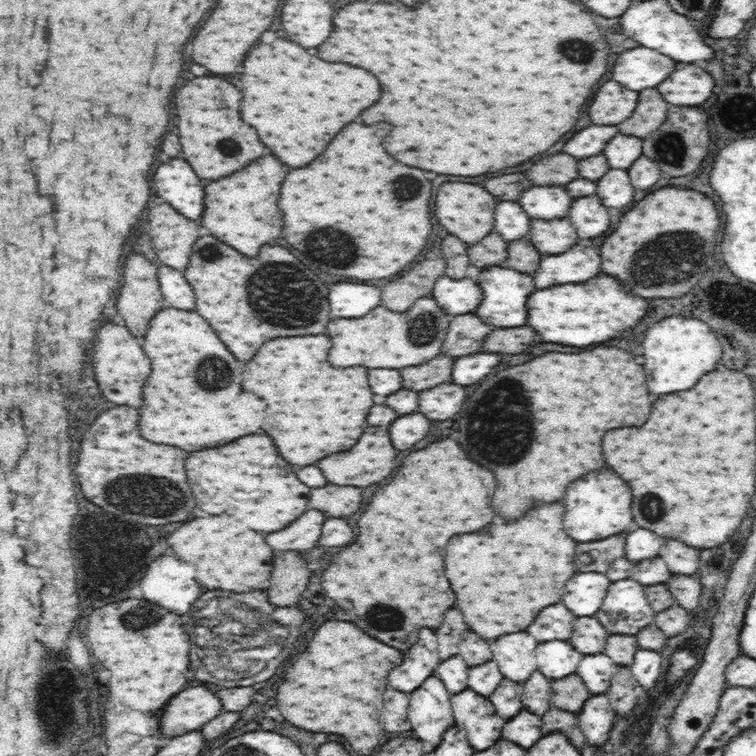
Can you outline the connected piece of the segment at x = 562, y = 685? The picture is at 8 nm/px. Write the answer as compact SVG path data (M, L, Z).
M572 674L562 680L554 680L551 684L550 702L554 708L562 708L568 712L580 712L584 702L590 698L584 682L578 674Z

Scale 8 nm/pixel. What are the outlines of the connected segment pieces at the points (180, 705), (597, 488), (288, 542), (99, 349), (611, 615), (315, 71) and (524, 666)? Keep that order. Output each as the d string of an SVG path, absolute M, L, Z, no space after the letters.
M192 669L184 674L188 679L187 687L196 688L186 688L176 694L172 702L168 702L168 706L164 708L164 716L160 718L159 729L166 741L199 730L222 713L221 701L216 697L219 689L216 689L216 686L204 686L203 682L202 686L198 686L200 682L196 683L189 671Z
M598 470L586 474L572 482L566 490L566 514L564 514L564 530L576 542L592 542L602 540L632 526L632 494L630 486L614 472L614 470Z
M308 510L304 516L300 516L294 524L286 526L280 532L266 534L266 542L276 552L296 550L304 552L317 546L321 535L322 525L325 523L326 514L320 510Z
M104 324L98 332L98 338L94 342L94 350L90 352L90 356L92 356L94 374L102 394L114 404L140 408L142 386L146 384L146 378L150 376L150 360L144 354L138 340L128 332L128 328L118 324Z
M626 578L611 582L600 610L594 616L610 635L635 636L641 628L655 622L655 614L646 598L644 585Z
M276 40L272 44L256 44L248 52L248 58L244 60L244 74L242 74L240 90L244 94L240 102L240 114L244 122L254 126L260 140L274 148L272 154L280 162L292 168L302 168L310 164L316 156L324 152L328 142L348 122L356 120L364 108L372 106L380 98L380 84L368 70L340 64L340 62L324 62L316 56L310 56L308 50L288 40Z
M526 632L506 634L504 638L490 642L493 661L499 666L500 672L509 681L521 684L537 669L537 661L534 660L536 646L538 642Z

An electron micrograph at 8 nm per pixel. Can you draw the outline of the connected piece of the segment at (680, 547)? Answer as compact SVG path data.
M666 540L660 548L660 556L664 558L672 574L694 574L698 570L696 548L690 548L680 540Z

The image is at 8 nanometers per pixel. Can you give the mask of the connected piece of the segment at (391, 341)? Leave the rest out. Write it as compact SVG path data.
M432 296L420 297L408 312L392 312L378 305L366 318L344 320L334 318L326 326L326 334L332 338L332 350L328 362L336 368L366 366L366 368L406 368L424 364L440 354L446 340L449 320L453 315L446 314Z

